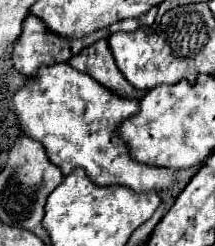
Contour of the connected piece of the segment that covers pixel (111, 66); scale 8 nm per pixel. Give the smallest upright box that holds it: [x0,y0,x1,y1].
[68,39,149,98]

